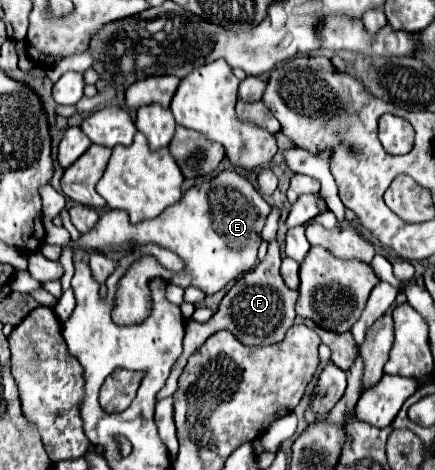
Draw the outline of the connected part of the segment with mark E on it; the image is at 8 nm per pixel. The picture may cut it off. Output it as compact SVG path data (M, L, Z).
M225 170L225 172L219 172L215 178L205 180L205 182L189 188L177 204L173 204L171 208L165 208L155 220L145 220L145 222L139 222L139 224L131 224L127 212L107 210L97 220L95 228L89 234L81 236L79 246L103 250L107 246L121 246L125 242L131 242L135 248L153 242L161 248L173 250L185 262L185 270L181 274L173 274L171 280L169 280L171 284L177 284L177 286L183 286L183 288L197 286L205 294L213 294L213 292L221 290L223 286L227 286L229 282L237 280L241 274L249 272L257 264L257 250L261 246L261 230L265 226L267 216L269 216L269 204L259 196L255 186L247 178L243 178L241 174L237 174L233 170Z

